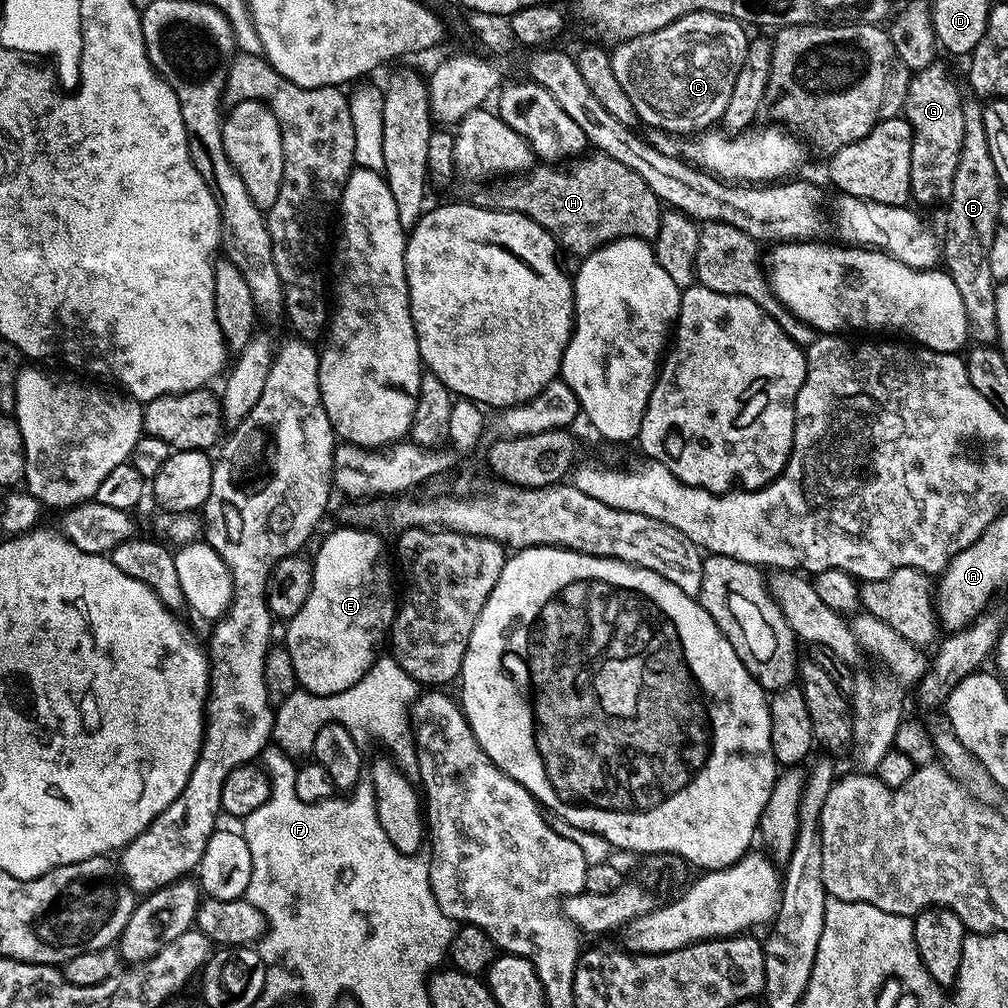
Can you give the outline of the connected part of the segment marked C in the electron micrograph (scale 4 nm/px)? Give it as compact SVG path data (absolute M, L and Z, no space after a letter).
M691 12L678 22L670 22L654 34L639 36L633 40L623 40L611 49L610 55L614 74L622 82L622 90L634 102L634 110L645 125L661 128L664 132L692 132L699 134L711 129L715 122L723 121L726 102L734 91L734 78L742 70L742 62L748 53L749 33L744 33L745 25L730 16L719 16L709 12Z

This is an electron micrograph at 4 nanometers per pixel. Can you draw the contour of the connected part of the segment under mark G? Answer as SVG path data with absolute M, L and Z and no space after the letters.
M933 62L917 71L904 96L903 119L912 128L911 199L920 204L943 205L954 190L954 170L962 154L964 137L964 103L960 88L952 81L948 68Z

